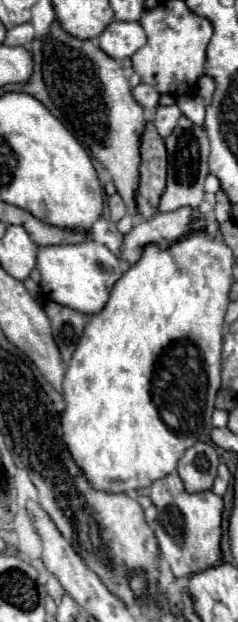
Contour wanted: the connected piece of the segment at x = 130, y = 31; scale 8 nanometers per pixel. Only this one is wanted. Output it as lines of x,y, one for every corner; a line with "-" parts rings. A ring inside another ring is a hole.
113,20
103,30
97,42
105,54
109,54
111,58
123,60
123,58
131,58
139,48
143,48
143,44
147,42
147,36
139,22

